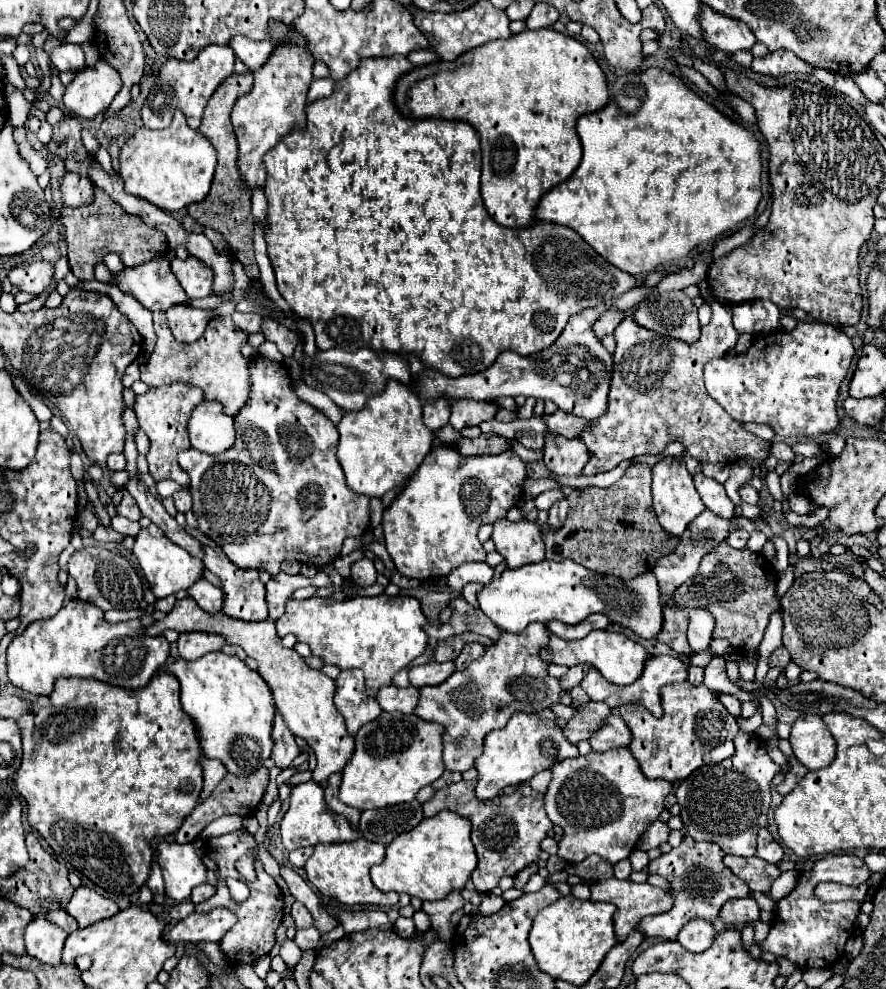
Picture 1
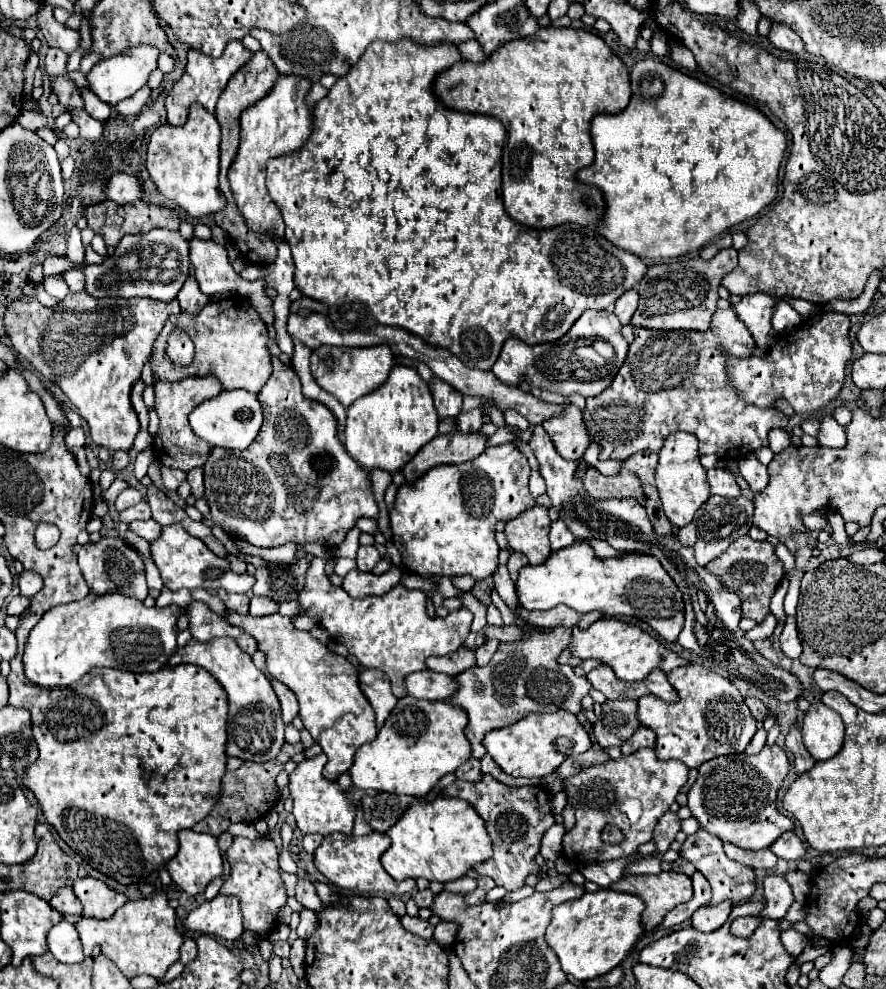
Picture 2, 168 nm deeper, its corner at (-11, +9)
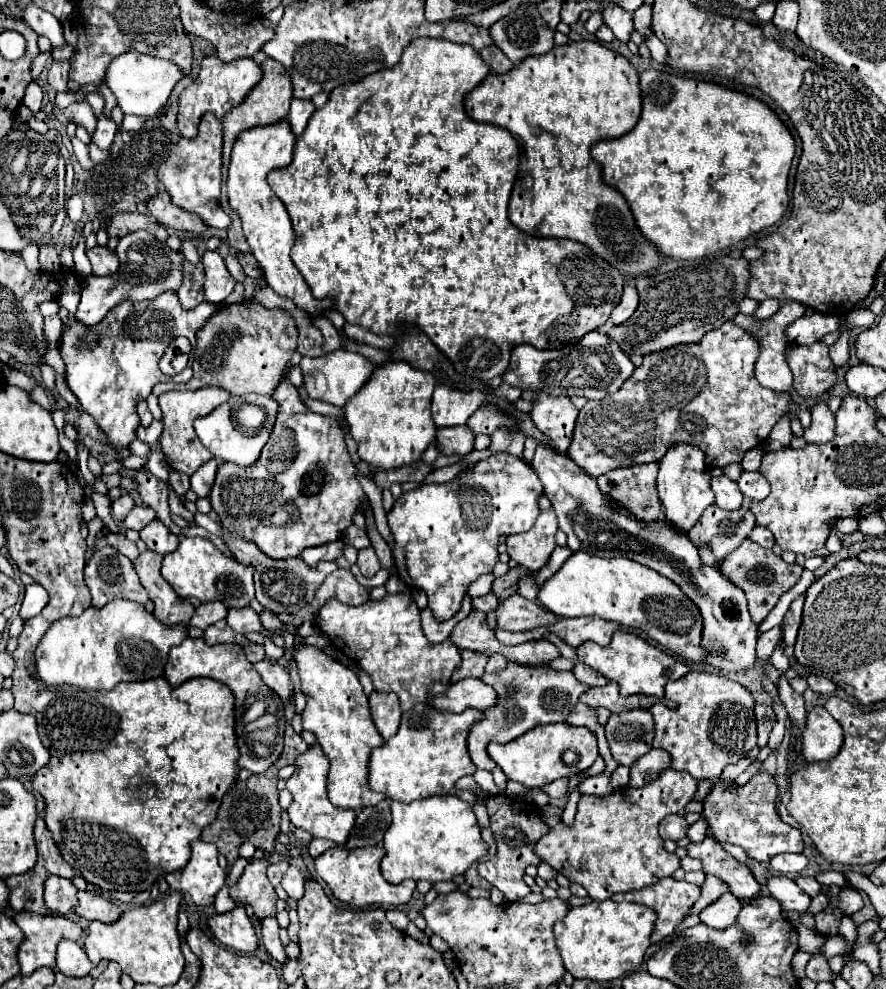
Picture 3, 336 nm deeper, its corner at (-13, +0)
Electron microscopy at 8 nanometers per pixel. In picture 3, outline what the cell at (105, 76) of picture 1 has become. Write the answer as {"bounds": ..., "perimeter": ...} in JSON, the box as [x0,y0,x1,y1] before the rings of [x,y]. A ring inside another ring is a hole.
{"bounds":[106,51,184,117],"perimeter":[[[126,51],[112,59],[108,71],[106,71],[106,85],[112,89],[112,93],[118,99],[118,107],[128,115],[142,115],[142,117],[152,117],[156,115],[168,101],[174,85],[184,77],[182,69],[166,59],[150,57],[150,55],[140,55],[136,51]]]}

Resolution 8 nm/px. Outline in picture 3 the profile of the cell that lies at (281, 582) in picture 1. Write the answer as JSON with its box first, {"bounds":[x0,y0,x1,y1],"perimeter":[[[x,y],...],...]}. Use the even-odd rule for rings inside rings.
{"bounds":[222,529,338,613],"perimeter":[[[222,529],[222,541],[232,551],[236,559],[242,563],[250,563],[254,567],[254,583],[256,583],[256,599],[272,613],[296,613],[298,609],[306,607],[314,599],[314,591],[324,583],[324,579],[338,569],[336,563],[320,561],[318,565],[308,565],[300,557],[296,559],[272,559],[266,555],[260,555],[260,549],[252,543],[242,539],[236,533],[230,533]]]}

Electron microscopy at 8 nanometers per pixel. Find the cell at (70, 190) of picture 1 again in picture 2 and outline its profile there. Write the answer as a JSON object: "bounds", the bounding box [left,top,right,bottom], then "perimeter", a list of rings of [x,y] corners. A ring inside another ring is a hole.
{"bounds":[102,174,144,204],"perimeter":[[[112,174],[104,182],[102,192],[106,200],[112,200],[116,204],[128,204],[144,196],[144,190],[138,186],[138,180],[130,174]]]}

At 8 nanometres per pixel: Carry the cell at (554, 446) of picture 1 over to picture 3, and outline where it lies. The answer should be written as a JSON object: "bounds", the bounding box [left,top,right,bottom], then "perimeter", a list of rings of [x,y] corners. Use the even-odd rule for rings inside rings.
{"bounds":[530,393,578,451],"perimeter":[[[536,393],[534,407],[530,411],[530,417],[534,425],[552,439],[552,447],[556,451],[568,451],[568,443],[572,439],[572,431],[576,425],[578,409],[572,405],[570,397],[560,395],[548,395],[548,393]]]}

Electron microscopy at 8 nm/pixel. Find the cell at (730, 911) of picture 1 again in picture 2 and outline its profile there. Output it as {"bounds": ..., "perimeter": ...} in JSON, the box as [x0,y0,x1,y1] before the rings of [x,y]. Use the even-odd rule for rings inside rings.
{"bounds":[762,876,794,920],"perimeter":[[[768,876],[764,880],[764,910],[762,916],[780,920],[794,902],[790,886],[782,876]]]}

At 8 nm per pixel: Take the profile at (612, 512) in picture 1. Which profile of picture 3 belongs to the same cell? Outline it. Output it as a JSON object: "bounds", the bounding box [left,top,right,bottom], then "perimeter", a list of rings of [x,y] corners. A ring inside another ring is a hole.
{"bounds":[598,463,662,521],"perimeter":[[[658,463],[632,465],[598,477],[598,487],[638,519],[658,521],[662,517],[662,507],[656,491],[656,473]]]}

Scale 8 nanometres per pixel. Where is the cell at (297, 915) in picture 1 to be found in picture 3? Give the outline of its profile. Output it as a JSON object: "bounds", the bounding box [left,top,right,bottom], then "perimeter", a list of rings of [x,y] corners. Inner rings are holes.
{"bounds":[282,865,304,901],"perimeter":[[[294,865],[288,867],[286,875],[282,877],[282,887],[288,893],[288,897],[292,897],[296,901],[300,899],[300,895],[304,895],[304,877],[298,871],[298,867],[294,867]]]}

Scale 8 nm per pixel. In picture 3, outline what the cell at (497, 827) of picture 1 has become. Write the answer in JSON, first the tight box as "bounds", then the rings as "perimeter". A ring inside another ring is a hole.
{"bounds":[478,795,550,901],"perimeter":[[[494,795],[486,799],[486,809],[490,815],[490,829],[494,833],[498,851],[490,863],[478,865],[478,873],[490,885],[498,887],[508,901],[518,901],[530,893],[530,887],[524,883],[524,869],[528,865],[540,863],[540,859],[536,859],[536,853],[532,853],[532,847],[542,835],[550,831],[550,827],[542,821],[540,809],[526,799],[510,799],[504,795]]]}

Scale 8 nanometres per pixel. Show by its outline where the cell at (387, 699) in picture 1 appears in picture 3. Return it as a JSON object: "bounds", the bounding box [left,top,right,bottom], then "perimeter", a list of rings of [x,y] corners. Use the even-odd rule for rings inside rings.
{"bounds":[430,679,498,713],"perimeter":[[[462,679],[460,683],[452,683],[446,695],[438,695],[430,699],[430,705],[434,709],[442,709],[450,713],[460,713],[468,707],[486,711],[496,703],[498,703],[498,693],[480,679]]]}

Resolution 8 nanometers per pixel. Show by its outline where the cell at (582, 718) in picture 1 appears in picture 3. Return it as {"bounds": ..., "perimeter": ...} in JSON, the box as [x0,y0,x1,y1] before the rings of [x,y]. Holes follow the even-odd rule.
{"bounds":[606,709,654,765],"perimeter":[[[646,709],[610,715],[606,723],[606,739],[610,743],[612,757],[620,765],[634,765],[636,759],[652,749],[654,717]]]}

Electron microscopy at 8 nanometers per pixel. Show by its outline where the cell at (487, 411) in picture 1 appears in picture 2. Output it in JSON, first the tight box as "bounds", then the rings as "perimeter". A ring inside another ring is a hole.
{"bounds":[458,408,484,432],"perimeter":[[[474,408],[470,412],[462,412],[458,418],[458,430],[460,432],[478,432],[484,424],[484,410],[482,408]]]}

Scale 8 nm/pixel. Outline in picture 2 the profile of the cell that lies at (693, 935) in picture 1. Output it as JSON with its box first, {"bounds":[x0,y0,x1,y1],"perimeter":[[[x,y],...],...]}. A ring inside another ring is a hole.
{"bounds":[690,902,732,932],"perimeter":[[[720,902],[716,906],[698,908],[692,914],[690,924],[692,924],[692,928],[696,928],[700,932],[714,932],[728,920],[730,910],[732,910],[732,902]]]}

